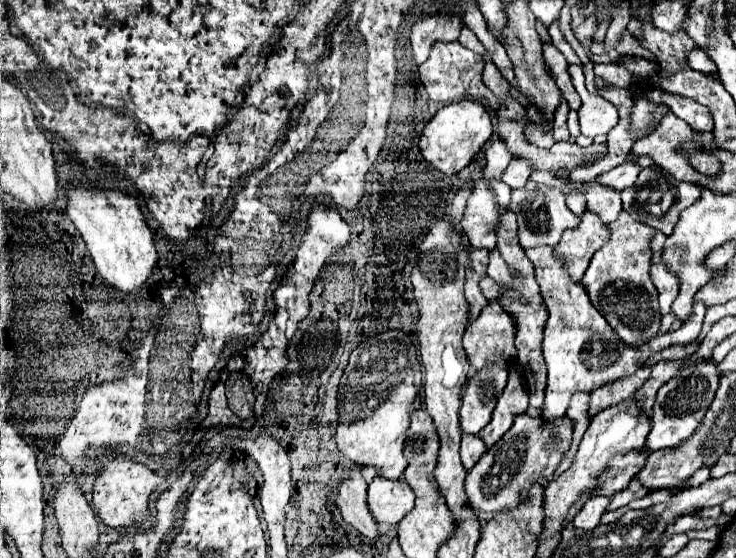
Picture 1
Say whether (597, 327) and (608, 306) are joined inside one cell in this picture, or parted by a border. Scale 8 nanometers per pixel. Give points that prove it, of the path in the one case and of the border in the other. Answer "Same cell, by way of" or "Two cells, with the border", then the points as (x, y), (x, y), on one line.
Two cells, with the border (586, 290), (592, 305), (603, 315), (603, 318), (606, 319), (610, 327), (614, 329), (615, 334), (618, 334), (622, 341)

